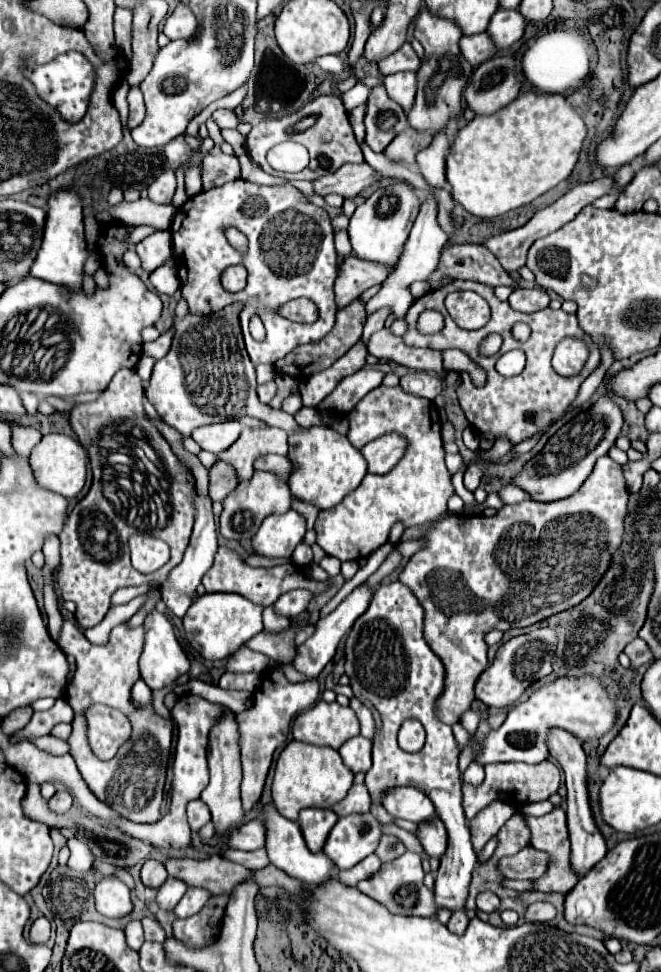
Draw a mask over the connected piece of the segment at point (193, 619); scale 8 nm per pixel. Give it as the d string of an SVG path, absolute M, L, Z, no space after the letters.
M204 594L200 596L184 614L184 632L188 644L206 660L222 660L234 654L240 646L244 646L252 636L264 630L262 626L262 606L244 600L240 594Z

